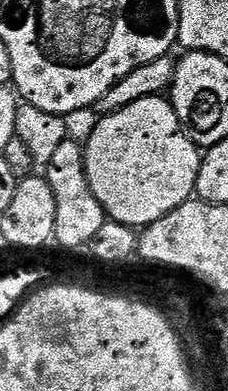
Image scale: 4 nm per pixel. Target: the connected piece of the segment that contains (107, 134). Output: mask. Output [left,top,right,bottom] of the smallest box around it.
[83,96,203,228]

